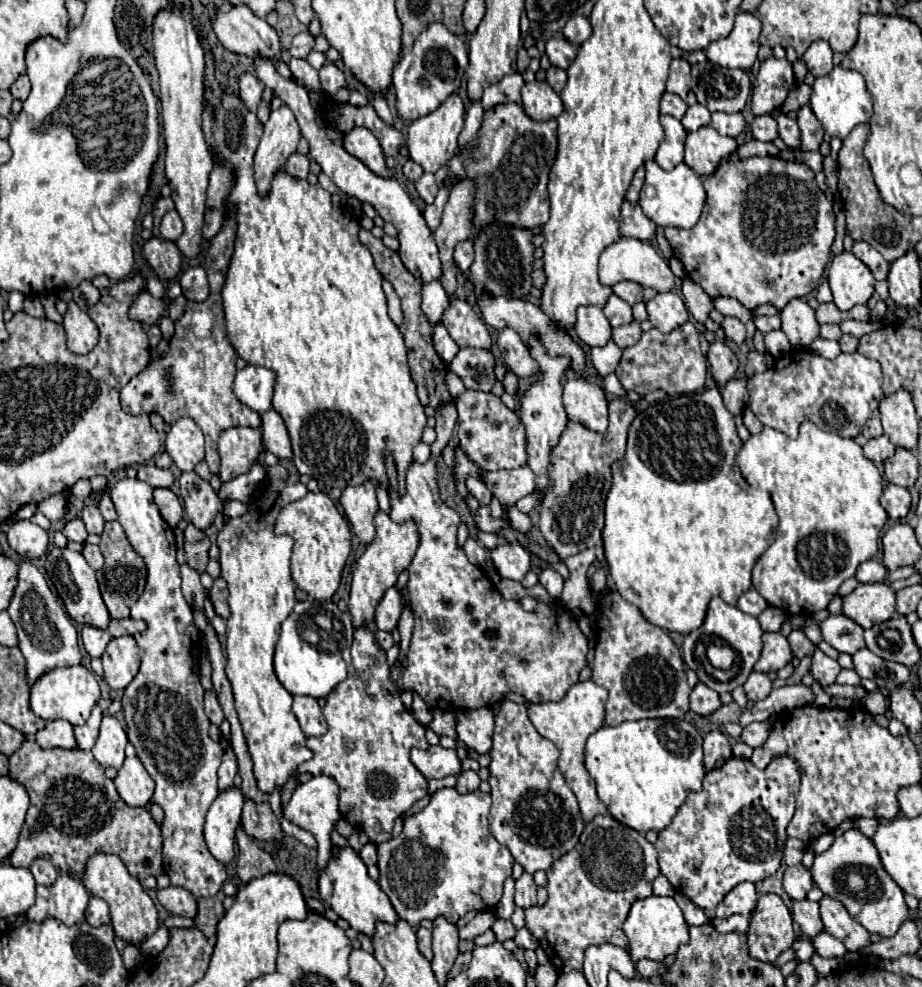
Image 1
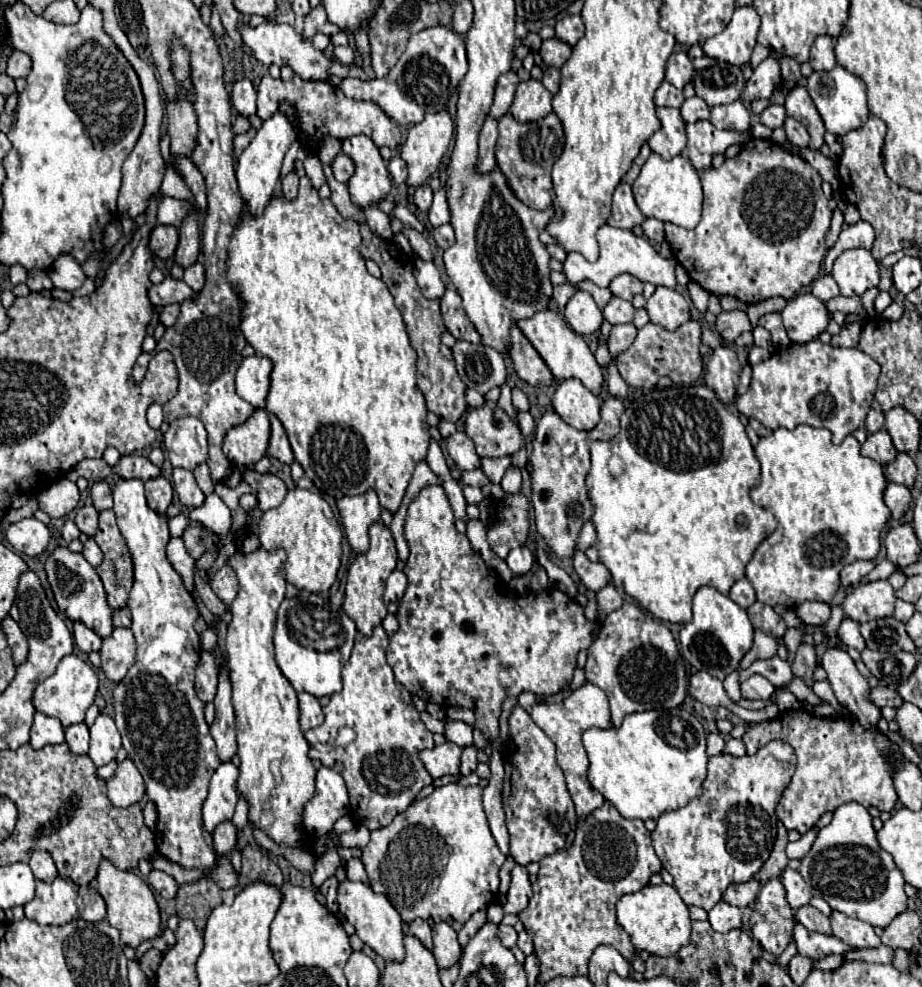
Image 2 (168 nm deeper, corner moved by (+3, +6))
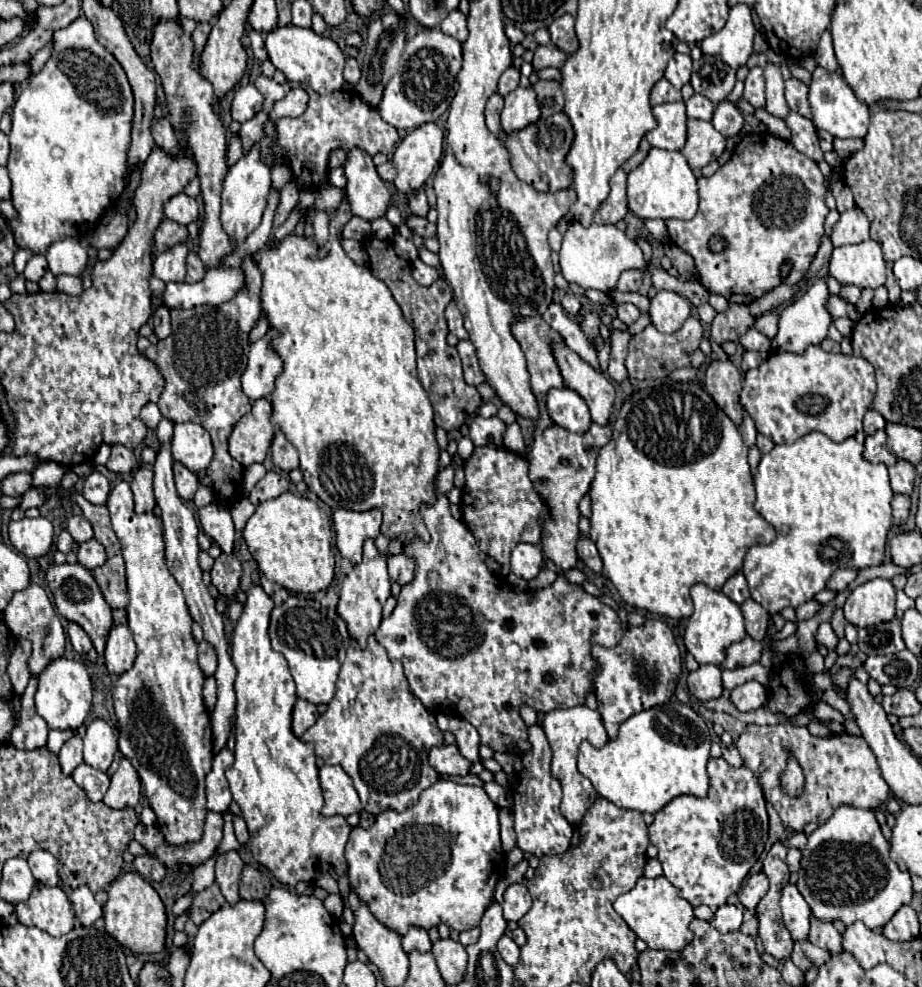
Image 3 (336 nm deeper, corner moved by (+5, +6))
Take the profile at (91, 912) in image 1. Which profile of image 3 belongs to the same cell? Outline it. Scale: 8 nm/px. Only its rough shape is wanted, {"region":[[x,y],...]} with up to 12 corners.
{"region":[[87,886],[71,894],[73,912],[83,926],[103,916],[101,904]]}

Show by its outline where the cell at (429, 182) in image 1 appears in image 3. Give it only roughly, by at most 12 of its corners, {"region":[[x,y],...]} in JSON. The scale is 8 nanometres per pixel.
{"region":[[425,190],[409,196],[409,208],[415,216],[427,216],[429,204]]}

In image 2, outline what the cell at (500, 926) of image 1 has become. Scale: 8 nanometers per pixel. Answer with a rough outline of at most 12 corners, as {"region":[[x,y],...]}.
{"region":[[499,926],[499,940],[505,948],[517,944],[517,932],[511,926]]}

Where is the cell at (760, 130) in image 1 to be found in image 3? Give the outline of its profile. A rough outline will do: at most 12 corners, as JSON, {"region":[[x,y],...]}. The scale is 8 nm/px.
{"region":[[765,64],[767,104],[777,118],[789,114],[783,76],[777,64]]}

